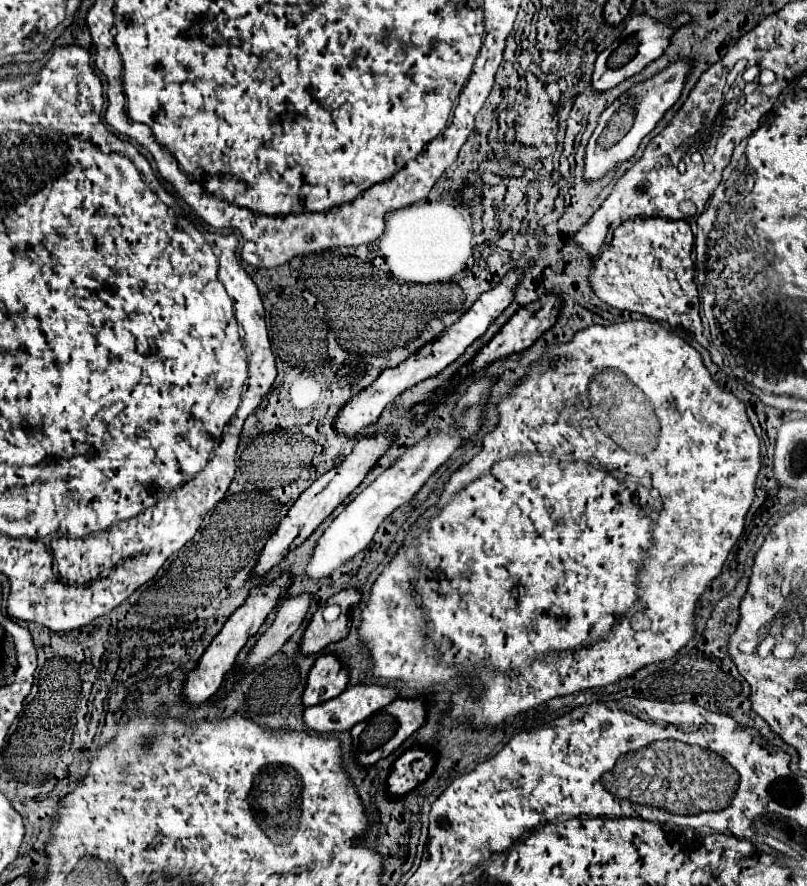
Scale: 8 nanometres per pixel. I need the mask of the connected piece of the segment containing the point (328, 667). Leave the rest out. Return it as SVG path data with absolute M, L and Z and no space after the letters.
M323 653L309 673L309 681L303 693L303 705L311 707L327 699L333 699L335 695L341 695L347 687L347 681L349 671L337 659L337 655Z

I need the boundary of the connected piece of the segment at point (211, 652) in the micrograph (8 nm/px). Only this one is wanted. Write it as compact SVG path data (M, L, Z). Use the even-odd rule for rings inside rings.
M281 571L279 577L277 577L273 583L269 583L269 585L259 585L259 587L253 587L253 589L251 589L247 601L227 619L227 623L225 623L225 627L221 629L221 633L213 639L213 643L209 645L209 649L203 653L201 663L197 665L197 669L189 673L189 677L187 677L187 681L185 681L185 699L187 699L189 703L199 705L199 703L207 701L209 697L213 697L213 695L219 691L225 673L227 673L227 671L233 667L233 663L235 663L237 653L239 653L241 647L247 643L247 639L253 637L253 635L259 631L259 627L263 625L263 621L267 619L267 615L277 607L277 603L287 595L287 589L289 589L291 581L293 581L291 575L289 575L287 571Z

